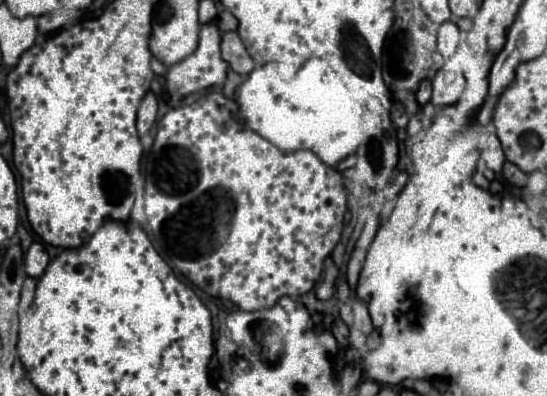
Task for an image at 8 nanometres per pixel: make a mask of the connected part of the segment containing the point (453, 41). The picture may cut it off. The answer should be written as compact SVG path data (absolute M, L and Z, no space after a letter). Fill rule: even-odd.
M454 20L444 22L438 28L438 52L442 56L452 56L460 44L460 30Z

